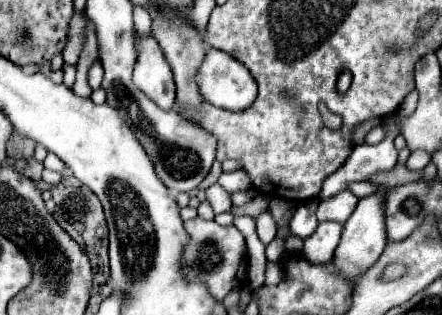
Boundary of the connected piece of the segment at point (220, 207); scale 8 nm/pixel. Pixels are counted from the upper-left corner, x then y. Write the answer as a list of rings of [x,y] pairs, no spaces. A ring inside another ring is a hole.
[[[218,183],[206,189],[206,199],[208,199],[208,203],[212,205],[214,213],[224,213],[224,211],[230,211],[230,207],[232,207],[232,203],[230,203],[230,193],[224,191]]]

